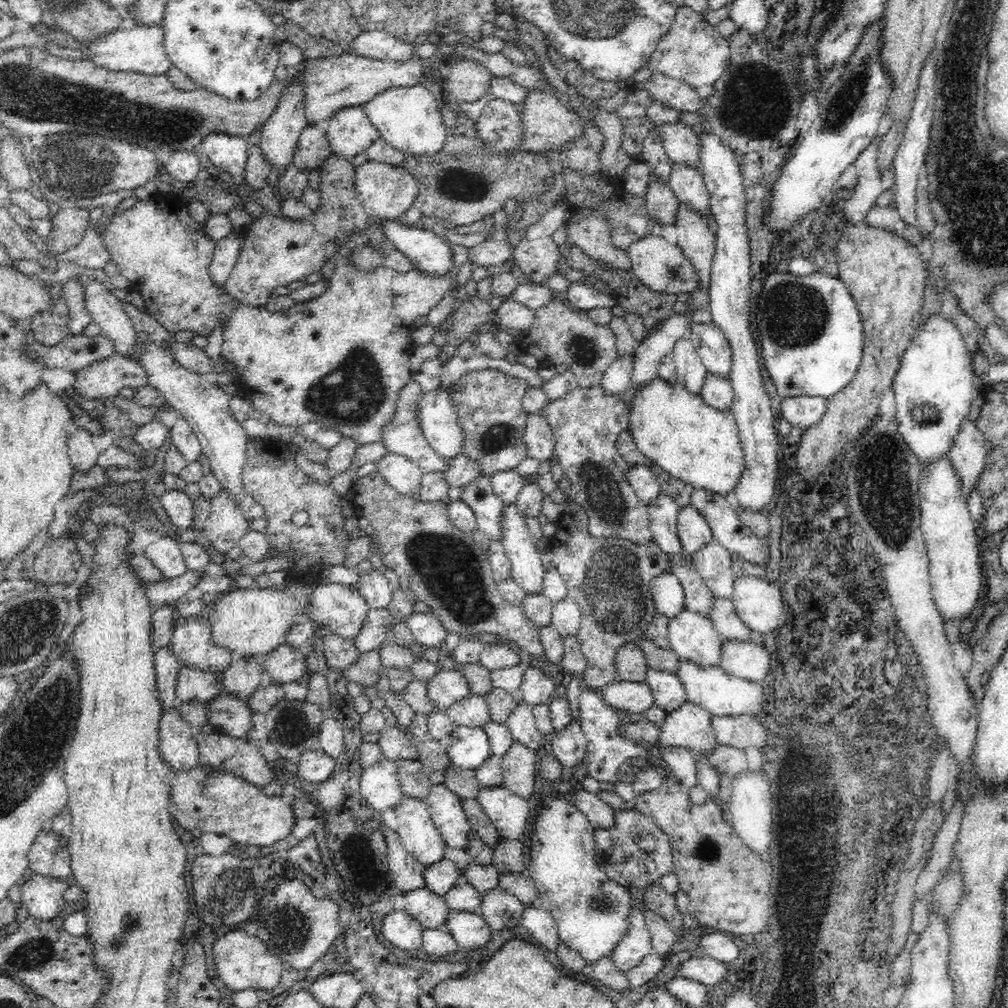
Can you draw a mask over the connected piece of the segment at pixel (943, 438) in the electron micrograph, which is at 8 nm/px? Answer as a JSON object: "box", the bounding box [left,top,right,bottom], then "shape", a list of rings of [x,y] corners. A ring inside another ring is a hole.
{"box":[893,312,982,463],"shape":[[[941,312],[914,333],[903,352],[893,388],[899,433],[922,463],[933,463],[949,453],[970,405],[982,397],[982,390],[974,386],[974,376],[971,354],[960,330]]]}

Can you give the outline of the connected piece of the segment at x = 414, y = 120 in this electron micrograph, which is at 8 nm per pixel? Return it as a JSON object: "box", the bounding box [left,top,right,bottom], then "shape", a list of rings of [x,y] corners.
{"box":[362,85,446,155],"shape":[[[422,85],[386,89],[362,106],[380,136],[391,147],[408,155],[433,155],[446,140],[446,127],[436,98]]]}

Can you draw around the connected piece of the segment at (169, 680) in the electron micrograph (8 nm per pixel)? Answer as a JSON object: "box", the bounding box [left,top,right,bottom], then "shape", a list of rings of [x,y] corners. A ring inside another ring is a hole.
{"box":[154,647,182,713],"shape":[[[167,647],[158,648],[154,655],[157,697],[163,713],[173,708],[176,703],[175,688],[178,672],[182,668],[173,652]]]}

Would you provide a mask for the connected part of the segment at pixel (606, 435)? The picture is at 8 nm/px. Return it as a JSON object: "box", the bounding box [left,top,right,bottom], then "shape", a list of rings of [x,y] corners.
{"box":[542,384,655,544],"shape":[[[594,384],[590,388],[577,387],[574,392],[562,398],[549,402],[542,410],[542,415],[549,422],[554,440],[554,461],[560,464],[564,476],[570,480],[570,496],[574,503],[578,503],[587,512],[588,533],[598,539],[628,540],[636,544],[655,543],[654,534],[649,528],[649,510],[642,501],[638,500],[636,491],[627,481],[630,465],[618,452],[617,438],[621,432],[627,430],[628,411],[621,396],[609,396],[601,384]]]}

